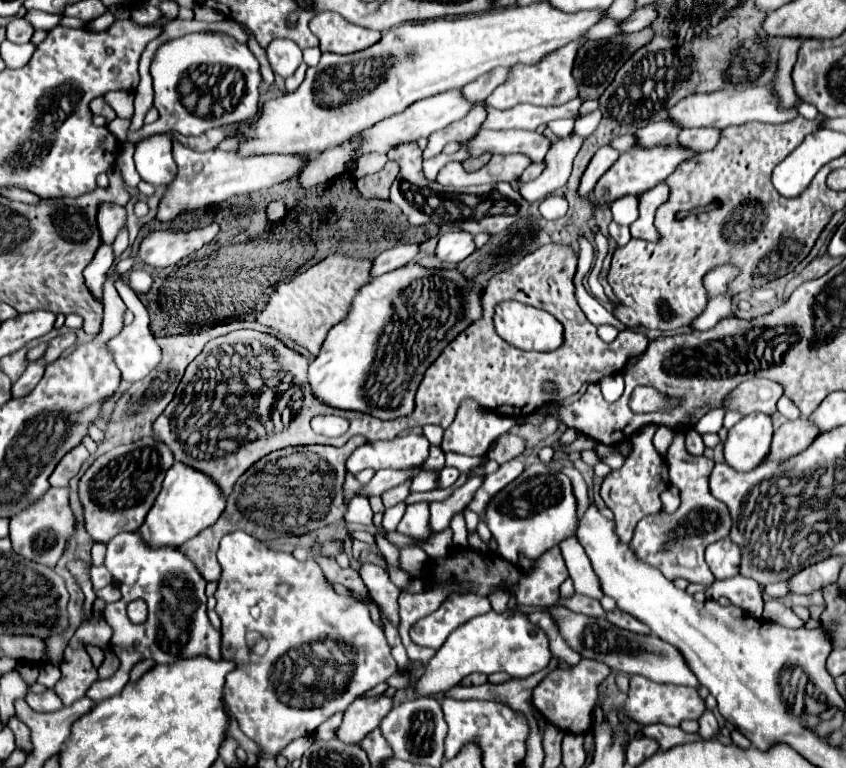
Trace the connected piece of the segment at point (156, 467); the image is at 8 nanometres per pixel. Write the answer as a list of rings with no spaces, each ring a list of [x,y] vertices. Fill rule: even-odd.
[[[154,436],[142,438],[136,444],[116,446],[108,454],[98,456],[80,480],[80,500],[84,504],[84,520],[90,536],[98,542],[108,542],[120,534],[120,524],[124,532],[136,532],[158,498],[164,474],[172,464],[172,450]]]

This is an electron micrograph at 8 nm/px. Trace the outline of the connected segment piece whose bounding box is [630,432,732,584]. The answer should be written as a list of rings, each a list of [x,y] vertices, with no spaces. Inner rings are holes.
[[[684,432],[674,434],[674,440],[672,440],[664,458],[670,468],[670,484],[680,490],[682,504],[674,514],[658,512],[654,516],[642,518],[634,530],[634,538],[632,538],[630,546],[634,548],[634,552],[638,554],[640,560],[662,570],[662,574],[668,580],[686,578],[688,582],[712,584],[714,574],[710,572],[708,564],[704,562],[704,550],[708,544],[726,538],[732,528],[732,518],[728,514],[728,506],[724,506],[724,502],[716,500],[708,488],[708,476],[714,468],[714,460],[710,460],[706,456],[688,454],[688,450],[684,446]],[[680,548],[690,548],[696,552],[696,556],[698,556],[696,568],[684,568],[678,564]]]

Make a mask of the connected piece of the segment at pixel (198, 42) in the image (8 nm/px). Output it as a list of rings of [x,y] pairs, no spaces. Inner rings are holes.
[[[198,32],[164,42],[156,50],[150,74],[154,80],[154,106],[160,112],[160,118],[136,132],[128,130],[128,142],[132,146],[154,134],[178,132],[182,136],[200,136],[210,128],[246,122],[258,112],[258,86],[262,82],[260,64],[246,44],[238,44],[232,36],[226,36],[222,32]]]

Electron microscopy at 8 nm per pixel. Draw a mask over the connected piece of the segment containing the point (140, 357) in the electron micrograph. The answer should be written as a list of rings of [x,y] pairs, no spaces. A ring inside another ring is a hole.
[[[124,230],[124,232],[120,232],[118,236],[120,236],[120,238],[116,238],[116,242],[114,242],[114,246],[112,246],[112,248],[114,248],[114,264],[112,264],[112,268],[110,268],[108,272],[112,272],[112,276],[116,276],[114,286],[116,286],[118,294],[122,296],[124,304],[128,306],[128,310],[134,314],[134,322],[132,322],[130,326],[124,326],[124,330],[122,330],[116,338],[112,338],[112,340],[108,342],[108,348],[110,348],[112,354],[114,354],[114,360],[116,360],[118,368],[120,368],[120,372],[122,372],[122,378],[124,378],[126,382],[138,382],[138,380],[146,378],[148,372],[152,372],[152,370],[156,368],[156,364],[160,362],[162,350],[160,350],[160,346],[156,344],[154,336],[150,334],[150,328],[148,328],[148,312],[146,312],[144,304],[138,300],[136,292],[134,292],[134,290],[122,280],[122,276],[116,272],[116,264],[120,262],[122,252],[128,248],[128,232]]]

